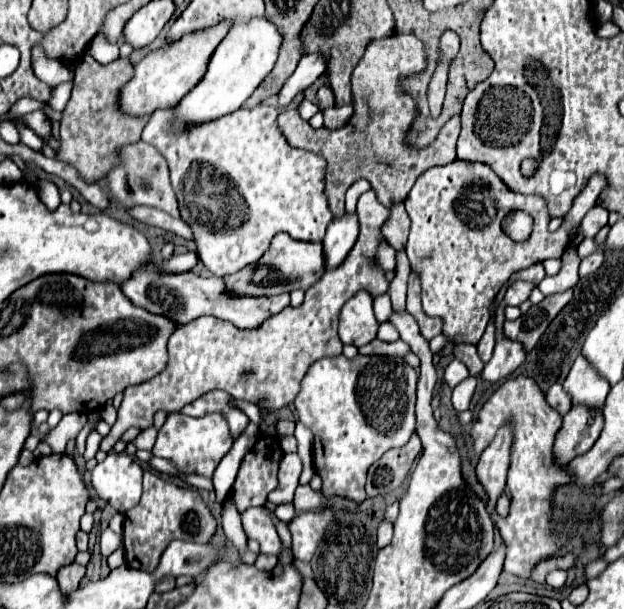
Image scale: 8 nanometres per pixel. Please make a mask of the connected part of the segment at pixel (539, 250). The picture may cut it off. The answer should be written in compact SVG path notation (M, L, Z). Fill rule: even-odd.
M453 160L445 166L433 166L425 170L415 186L411 188L407 200L405 200L405 210L411 218L411 234L407 240L407 256L411 260L411 268L419 274L421 280L421 300L423 300L423 310L427 316L441 316L443 318L443 334L477 344L479 338L485 332L485 326L489 322L489 306L493 304L495 296L499 290L509 282L511 274L523 268L529 268L535 262L543 262L547 258L561 258L569 244L569 234L581 224L581 218L597 204L599 194L607 188L607 178L603 174L593 174L587 182L587 186L577 194L573 200L573 206L569 214L563 218L563 224L555 230L549 232L547 222L547 206L539 196L521 196L513 190L509 190L501 178L493 172L493 168L485 166L483 162L467 162L467 160ZM513 210L525 210L533 218L533 232L527 240L515 242L511 240L503 230L501 230L501 220L513 212Z

